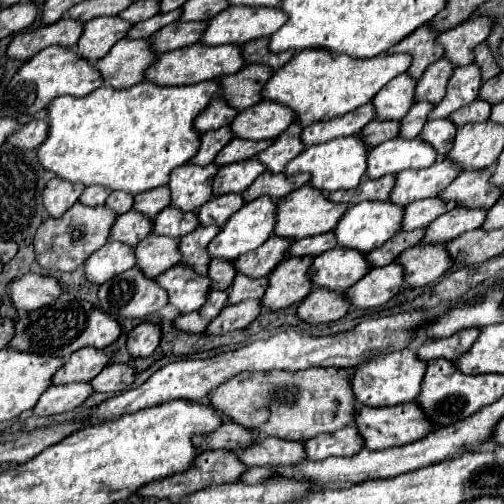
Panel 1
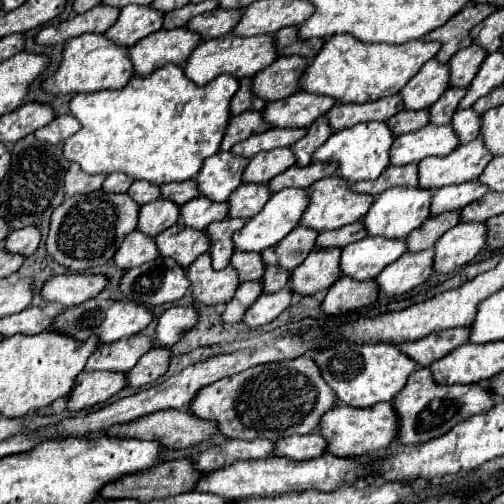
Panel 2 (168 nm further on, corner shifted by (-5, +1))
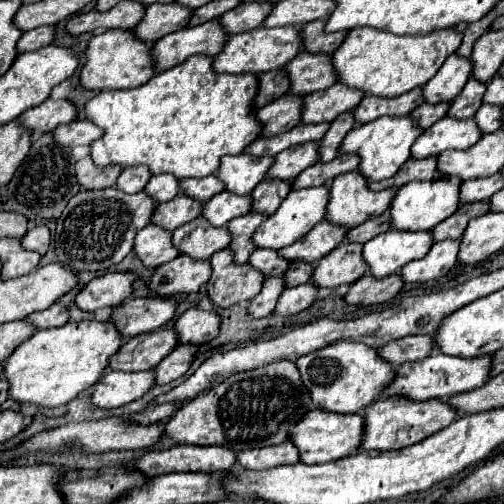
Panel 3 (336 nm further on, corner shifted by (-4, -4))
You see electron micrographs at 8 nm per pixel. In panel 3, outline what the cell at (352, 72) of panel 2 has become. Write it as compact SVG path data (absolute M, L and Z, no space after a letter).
M355 28L333 54L333 64L339 80L347 86L359 88L365 94L393 98L417 86L425 86L443 66L445 58L457 52L461 40L463 34L455 28L441 28L437 32L429 32L429 36L393 36L377 28Z

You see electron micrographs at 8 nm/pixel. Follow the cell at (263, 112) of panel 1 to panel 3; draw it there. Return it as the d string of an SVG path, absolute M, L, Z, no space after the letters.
M335 82L331 88L305 96L303 122L331 122L339 114L357 108L365 94L357 88L345 88L343 82Z

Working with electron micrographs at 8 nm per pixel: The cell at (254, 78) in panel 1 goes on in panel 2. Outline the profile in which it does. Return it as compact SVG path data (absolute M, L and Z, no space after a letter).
M278 57L252 79L252 95L264 101L278 101L298 91L298 79L306 69L304 57Z

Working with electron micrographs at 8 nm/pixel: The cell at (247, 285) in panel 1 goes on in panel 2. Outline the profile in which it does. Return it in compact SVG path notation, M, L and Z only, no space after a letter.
M266 267L264 275L260 279L264 293L276 293L288 285L290 271L282 271L280 267Z

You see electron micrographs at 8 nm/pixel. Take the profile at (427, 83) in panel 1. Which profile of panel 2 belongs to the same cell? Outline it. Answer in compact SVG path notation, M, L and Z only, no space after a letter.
M470 45L466 49L460 49L456 55L452 55L448 61L448 69L450 69L448 87L466 89L470 85L470 79L474 79L484 57L486 51L478 45Z

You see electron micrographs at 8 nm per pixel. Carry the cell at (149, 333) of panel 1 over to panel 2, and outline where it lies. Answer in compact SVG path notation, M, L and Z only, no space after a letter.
M170 307L158 317L154 335L160 347L172 347L190 327L196 325L198 313L194 307Z

